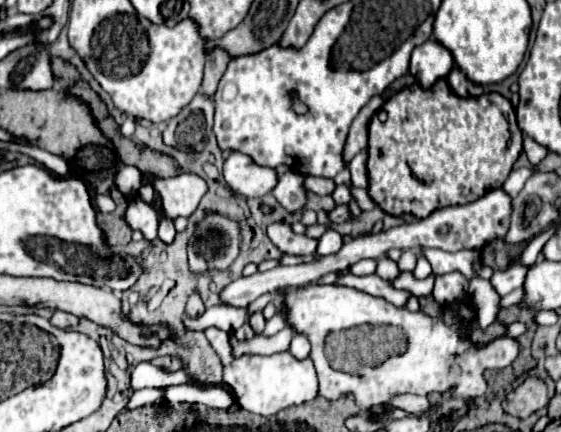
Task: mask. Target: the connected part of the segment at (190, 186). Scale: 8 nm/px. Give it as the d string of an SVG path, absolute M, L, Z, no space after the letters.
M178 172L176 176L170 178L154 178L154 176L144 176L144 184L150 182L154 190L162 196L162 206L164 214L174 220L178 216L190 216L198 204L200 198L206 192L206 182L188 172Z

